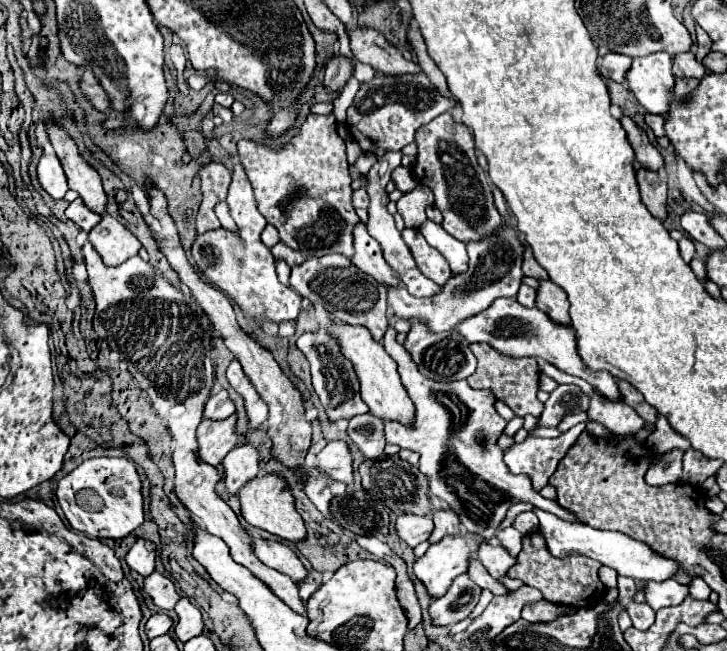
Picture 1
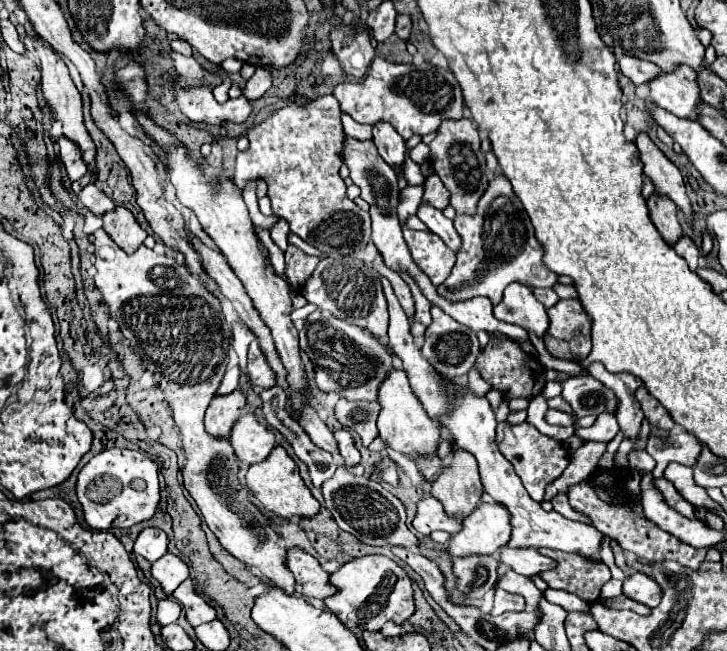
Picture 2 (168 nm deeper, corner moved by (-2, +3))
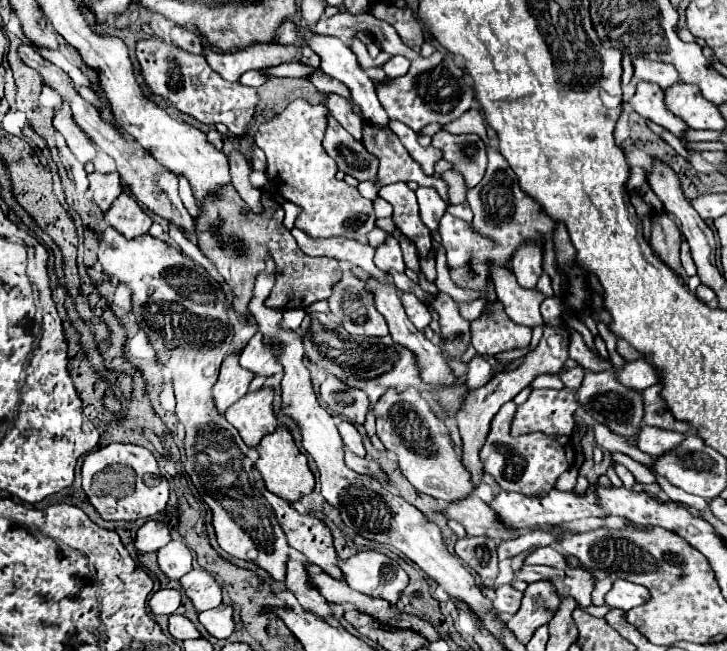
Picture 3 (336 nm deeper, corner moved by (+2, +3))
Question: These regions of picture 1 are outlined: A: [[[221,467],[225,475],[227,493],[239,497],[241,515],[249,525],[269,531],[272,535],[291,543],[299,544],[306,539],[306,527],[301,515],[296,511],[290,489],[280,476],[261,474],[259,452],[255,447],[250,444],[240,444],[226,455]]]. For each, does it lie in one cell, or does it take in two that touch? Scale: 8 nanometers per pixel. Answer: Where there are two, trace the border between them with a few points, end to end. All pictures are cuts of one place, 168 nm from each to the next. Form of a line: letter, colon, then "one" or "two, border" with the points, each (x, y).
A: two, border (261, 474), (247, 482), (239, 490), (238, 496)

